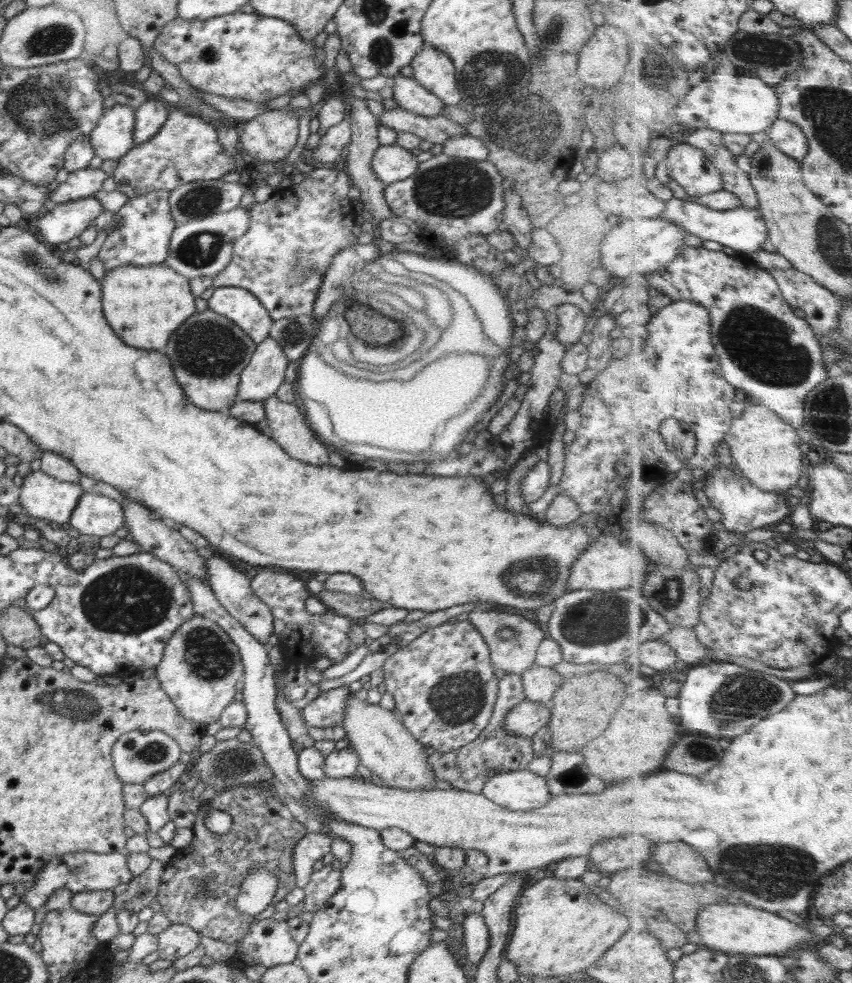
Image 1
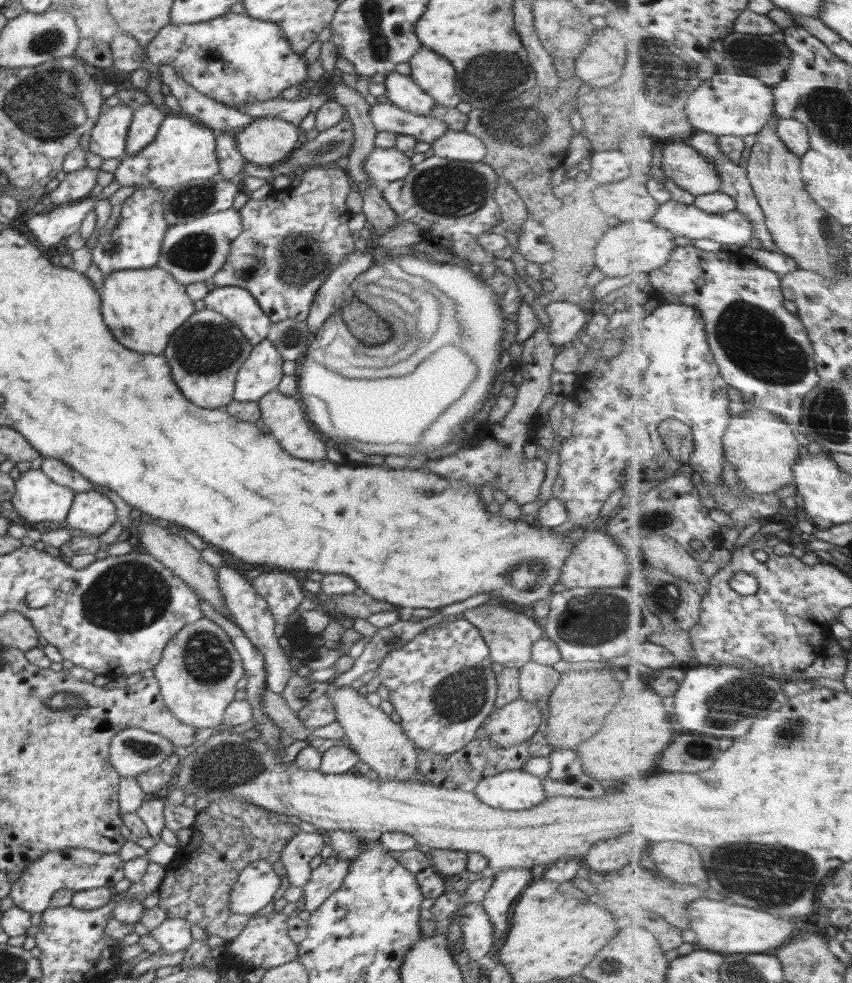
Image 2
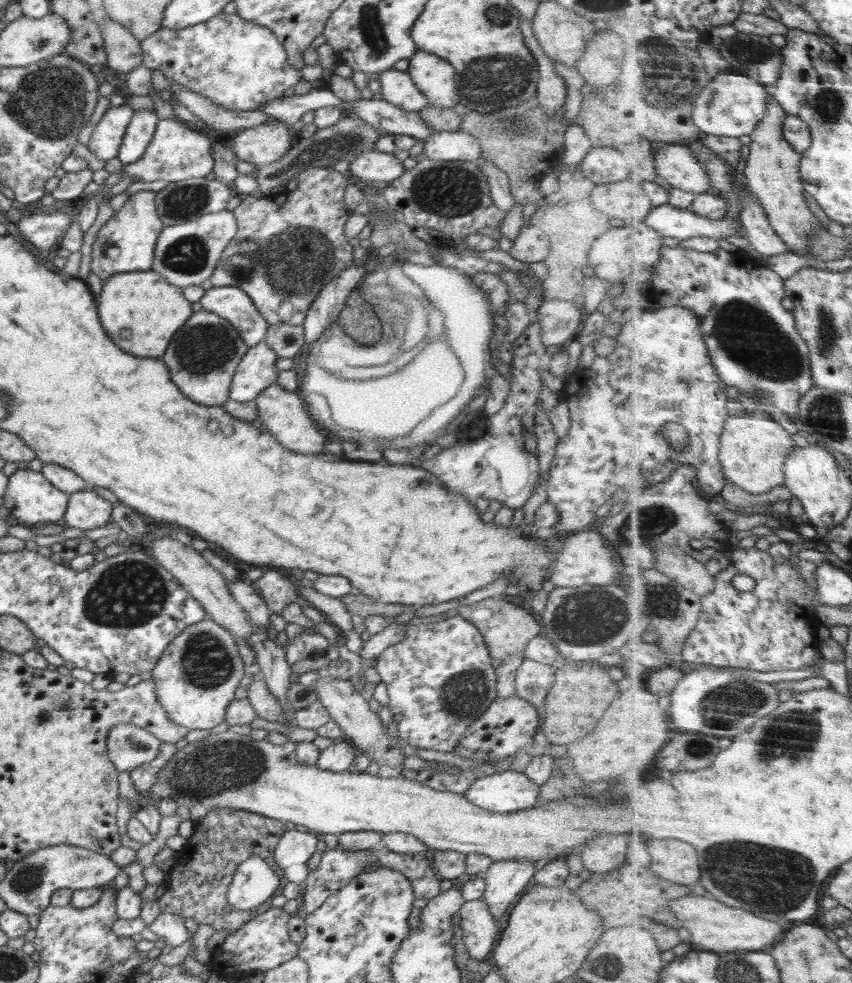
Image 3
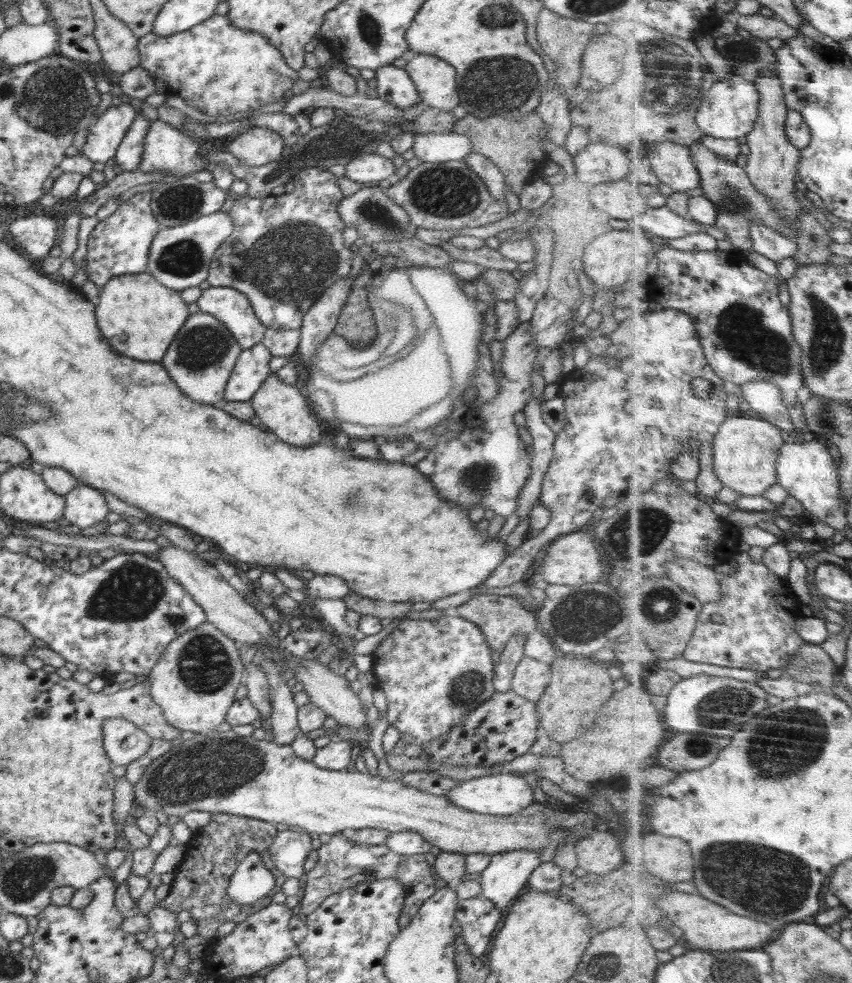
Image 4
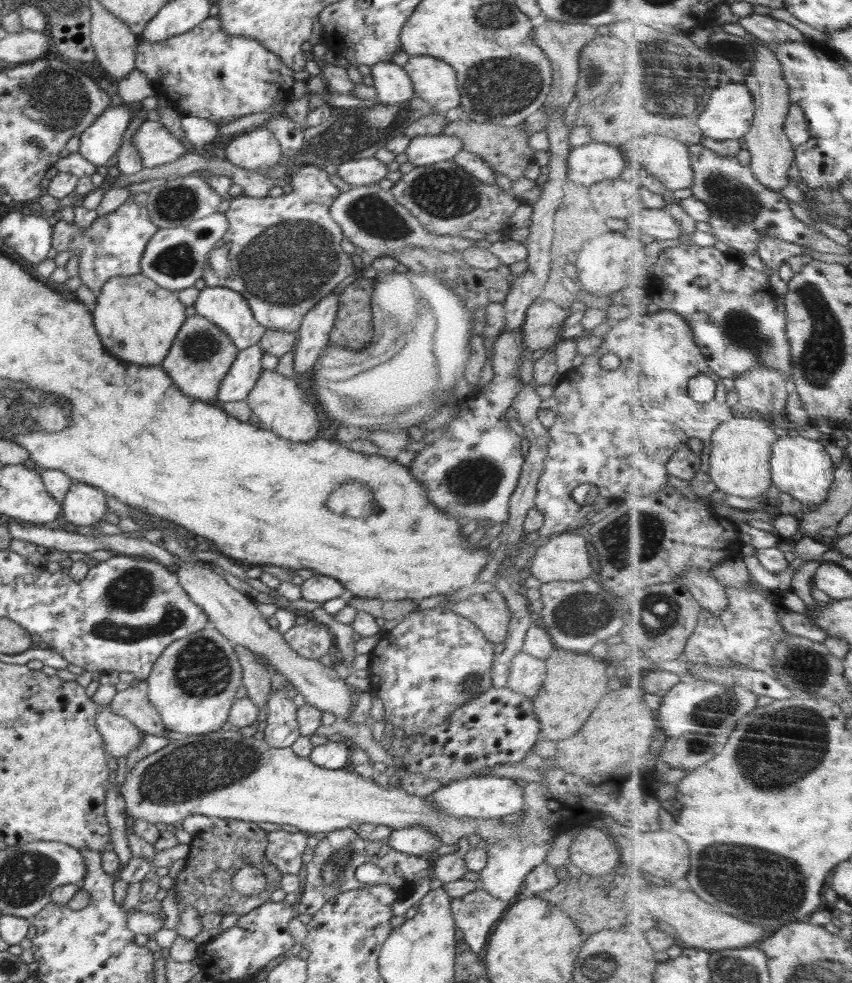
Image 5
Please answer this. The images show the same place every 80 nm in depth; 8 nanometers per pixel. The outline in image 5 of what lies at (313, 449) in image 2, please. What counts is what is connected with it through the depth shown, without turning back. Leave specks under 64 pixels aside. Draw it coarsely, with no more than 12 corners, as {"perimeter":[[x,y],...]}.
{"perimeter":[[264,369],[245,401],[284,440],[318,439],[321,424],[297,383]]}

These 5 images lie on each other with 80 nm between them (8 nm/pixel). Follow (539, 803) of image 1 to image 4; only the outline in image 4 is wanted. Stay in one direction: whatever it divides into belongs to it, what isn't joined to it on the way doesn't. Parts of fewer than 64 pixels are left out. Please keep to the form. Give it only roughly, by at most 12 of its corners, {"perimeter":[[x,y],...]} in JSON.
{"perimeter":[[511,772],[465,780],[444,795],[470,812],[508,816],[535,802]]}

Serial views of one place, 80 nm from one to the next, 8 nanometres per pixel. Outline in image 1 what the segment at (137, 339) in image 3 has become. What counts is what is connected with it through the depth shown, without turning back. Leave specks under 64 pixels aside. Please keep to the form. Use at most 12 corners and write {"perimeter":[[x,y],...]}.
{"perimeter":[[167,264],[106,272],[101,303],[124,344],[161,351],[196,313]]}

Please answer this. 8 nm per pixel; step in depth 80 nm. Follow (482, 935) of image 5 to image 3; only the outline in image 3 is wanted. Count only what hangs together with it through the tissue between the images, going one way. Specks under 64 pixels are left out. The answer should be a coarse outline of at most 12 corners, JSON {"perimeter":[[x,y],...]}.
{"perimeter":[[483,899],[464,901],[459,932],[474,960],[488,961],[499,926]]}

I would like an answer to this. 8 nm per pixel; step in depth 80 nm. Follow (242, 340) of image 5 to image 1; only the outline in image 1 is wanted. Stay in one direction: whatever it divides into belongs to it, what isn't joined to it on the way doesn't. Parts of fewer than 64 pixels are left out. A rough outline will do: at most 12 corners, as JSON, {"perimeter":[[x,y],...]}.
{"perimeter":[[215,287],[210,310],[256,344],[274,320],[248,290]]}

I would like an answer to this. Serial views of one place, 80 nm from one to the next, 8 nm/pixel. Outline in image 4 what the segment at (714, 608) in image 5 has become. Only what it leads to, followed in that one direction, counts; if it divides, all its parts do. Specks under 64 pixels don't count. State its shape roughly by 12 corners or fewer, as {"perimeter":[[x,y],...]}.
{"perimeter":[[687,558],[666,574],[703,603],[723,597],[714,567]]}

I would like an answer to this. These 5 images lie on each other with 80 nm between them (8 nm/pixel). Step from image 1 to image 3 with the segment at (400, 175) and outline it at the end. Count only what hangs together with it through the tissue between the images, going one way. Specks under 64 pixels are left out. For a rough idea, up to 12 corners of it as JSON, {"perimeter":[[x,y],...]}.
{"perimeter":[[372,150],[350,162],[348,176],[365,186],[404,172],[394,153]]}

